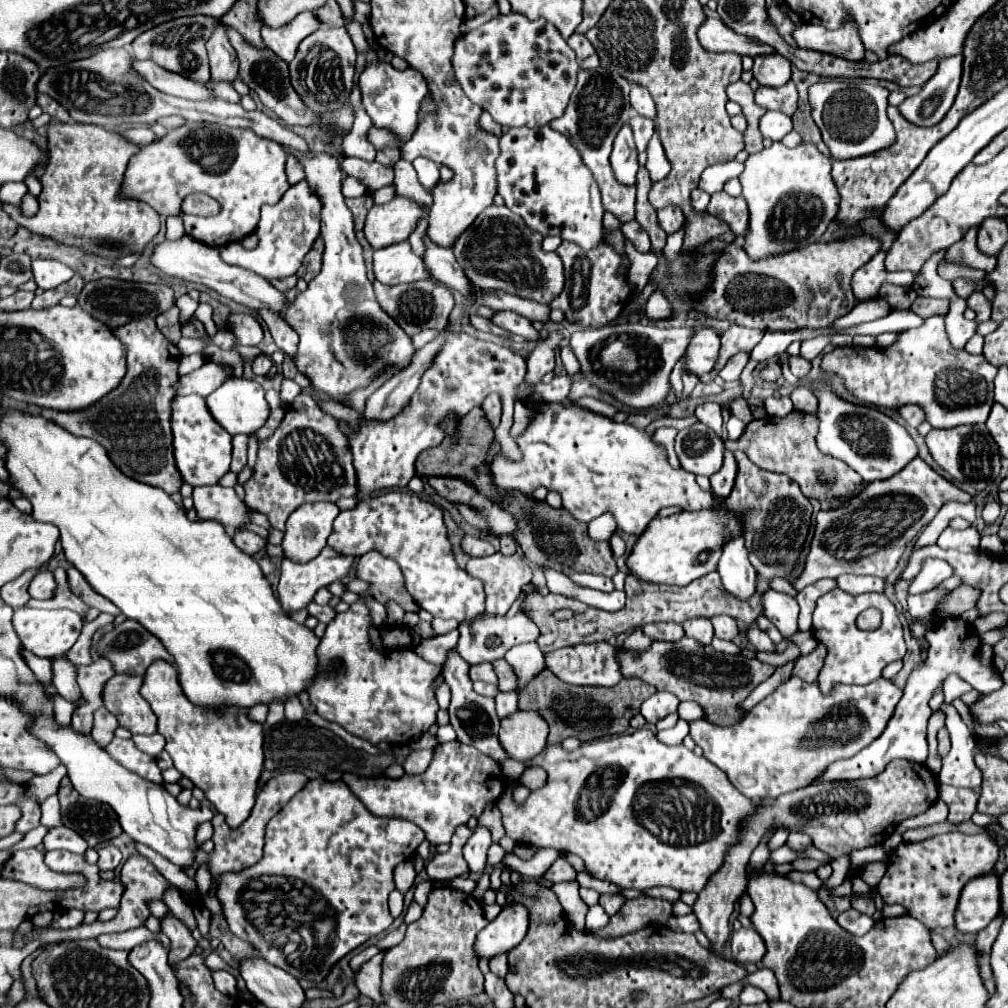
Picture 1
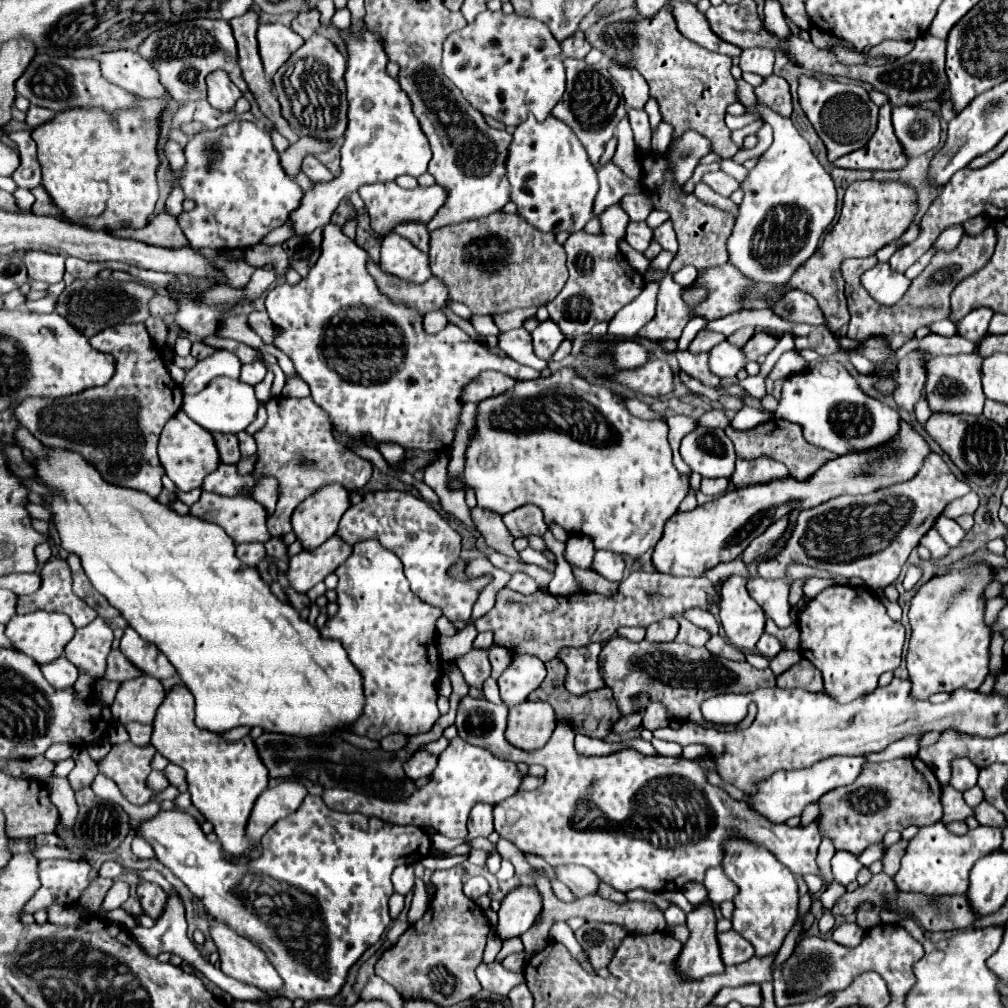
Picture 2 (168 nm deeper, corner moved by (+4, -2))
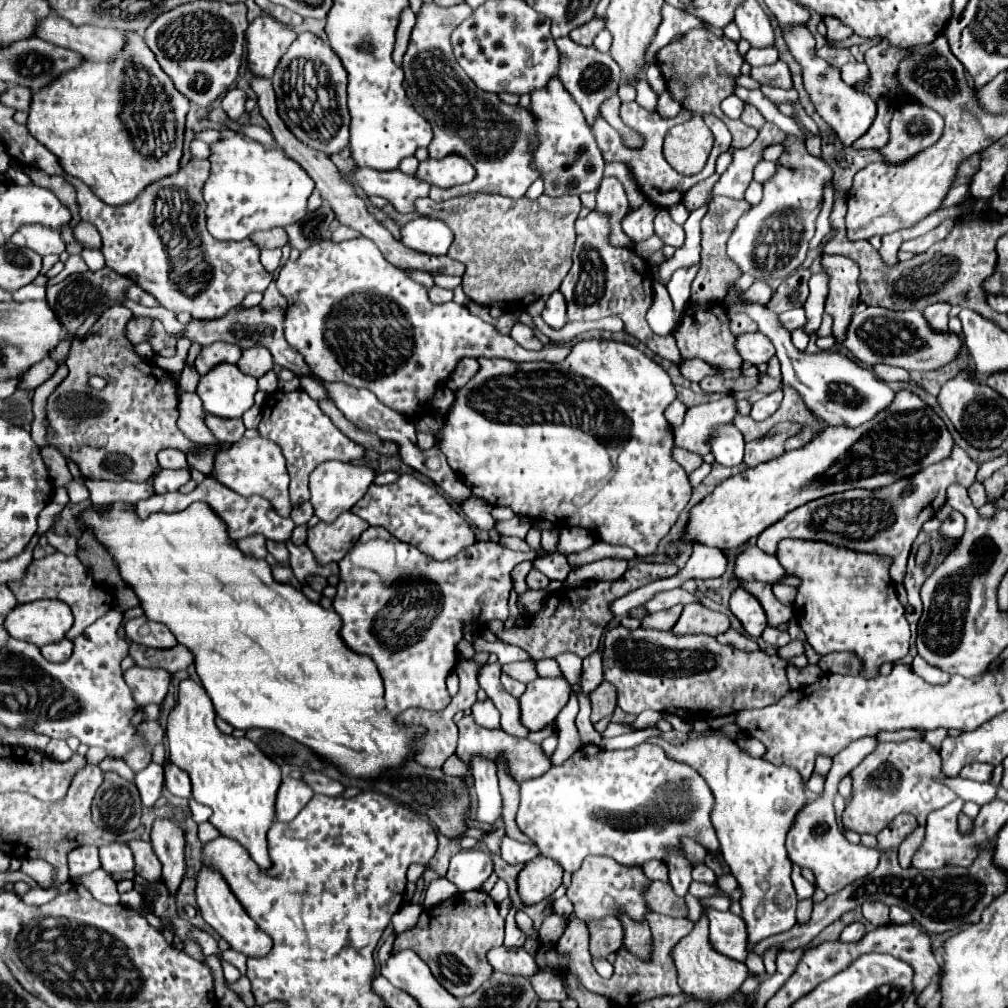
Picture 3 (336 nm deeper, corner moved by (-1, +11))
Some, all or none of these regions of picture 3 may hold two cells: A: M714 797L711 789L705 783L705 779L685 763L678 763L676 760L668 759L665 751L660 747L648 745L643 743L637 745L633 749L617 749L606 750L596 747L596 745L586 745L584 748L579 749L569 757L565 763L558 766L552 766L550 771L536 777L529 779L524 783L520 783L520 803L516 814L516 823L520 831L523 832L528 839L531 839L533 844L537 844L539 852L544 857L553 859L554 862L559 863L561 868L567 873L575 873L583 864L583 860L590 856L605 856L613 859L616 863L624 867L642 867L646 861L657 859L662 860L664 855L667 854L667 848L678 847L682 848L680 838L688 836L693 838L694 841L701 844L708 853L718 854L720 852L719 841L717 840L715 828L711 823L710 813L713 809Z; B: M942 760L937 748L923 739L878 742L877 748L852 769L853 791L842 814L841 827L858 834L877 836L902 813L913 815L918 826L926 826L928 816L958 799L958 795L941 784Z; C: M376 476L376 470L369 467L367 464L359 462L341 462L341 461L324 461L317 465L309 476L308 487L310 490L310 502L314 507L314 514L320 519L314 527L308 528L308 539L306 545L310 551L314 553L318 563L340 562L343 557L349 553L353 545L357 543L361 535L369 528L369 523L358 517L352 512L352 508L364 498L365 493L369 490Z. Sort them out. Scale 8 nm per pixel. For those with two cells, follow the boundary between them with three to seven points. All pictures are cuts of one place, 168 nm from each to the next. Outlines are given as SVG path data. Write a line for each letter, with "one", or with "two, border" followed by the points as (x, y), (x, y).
A: one
B: one
C: two, border (351, 510), (345, 510), (331, 522), (320, 522)

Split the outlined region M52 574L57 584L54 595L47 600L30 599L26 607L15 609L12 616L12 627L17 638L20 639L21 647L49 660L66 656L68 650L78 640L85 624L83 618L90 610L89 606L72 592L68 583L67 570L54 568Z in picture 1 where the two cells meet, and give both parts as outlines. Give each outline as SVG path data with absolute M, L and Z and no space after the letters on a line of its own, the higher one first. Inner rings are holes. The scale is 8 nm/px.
M54 568L52 574L57 584L54 595L51 598L47 598L47 600L30 599L27 602L27 606L34 609L72 610L72 612L76 612L83 619L90 608L72 592L68 583L67 570Z
M26 606L15 609L12 616L12 627L20 639L21 647L49 660L66 656L78 640L83 624L85 621L80 615L67 609L34 609Z

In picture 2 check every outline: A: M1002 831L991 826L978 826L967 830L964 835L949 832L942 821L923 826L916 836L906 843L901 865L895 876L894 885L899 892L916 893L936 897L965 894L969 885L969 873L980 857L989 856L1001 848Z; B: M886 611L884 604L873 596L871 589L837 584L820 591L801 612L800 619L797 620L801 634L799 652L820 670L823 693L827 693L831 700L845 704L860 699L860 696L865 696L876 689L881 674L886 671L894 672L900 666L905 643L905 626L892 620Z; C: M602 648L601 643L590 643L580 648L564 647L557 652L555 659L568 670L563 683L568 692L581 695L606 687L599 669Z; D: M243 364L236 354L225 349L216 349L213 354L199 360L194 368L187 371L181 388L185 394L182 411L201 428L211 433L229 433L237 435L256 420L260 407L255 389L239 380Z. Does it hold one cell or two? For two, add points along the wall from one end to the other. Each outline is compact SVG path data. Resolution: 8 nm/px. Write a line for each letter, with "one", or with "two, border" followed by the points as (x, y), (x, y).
A: one
B: one
C: one
D: two, border (238, 379), (219, 375), (200, 391), (185, 395)

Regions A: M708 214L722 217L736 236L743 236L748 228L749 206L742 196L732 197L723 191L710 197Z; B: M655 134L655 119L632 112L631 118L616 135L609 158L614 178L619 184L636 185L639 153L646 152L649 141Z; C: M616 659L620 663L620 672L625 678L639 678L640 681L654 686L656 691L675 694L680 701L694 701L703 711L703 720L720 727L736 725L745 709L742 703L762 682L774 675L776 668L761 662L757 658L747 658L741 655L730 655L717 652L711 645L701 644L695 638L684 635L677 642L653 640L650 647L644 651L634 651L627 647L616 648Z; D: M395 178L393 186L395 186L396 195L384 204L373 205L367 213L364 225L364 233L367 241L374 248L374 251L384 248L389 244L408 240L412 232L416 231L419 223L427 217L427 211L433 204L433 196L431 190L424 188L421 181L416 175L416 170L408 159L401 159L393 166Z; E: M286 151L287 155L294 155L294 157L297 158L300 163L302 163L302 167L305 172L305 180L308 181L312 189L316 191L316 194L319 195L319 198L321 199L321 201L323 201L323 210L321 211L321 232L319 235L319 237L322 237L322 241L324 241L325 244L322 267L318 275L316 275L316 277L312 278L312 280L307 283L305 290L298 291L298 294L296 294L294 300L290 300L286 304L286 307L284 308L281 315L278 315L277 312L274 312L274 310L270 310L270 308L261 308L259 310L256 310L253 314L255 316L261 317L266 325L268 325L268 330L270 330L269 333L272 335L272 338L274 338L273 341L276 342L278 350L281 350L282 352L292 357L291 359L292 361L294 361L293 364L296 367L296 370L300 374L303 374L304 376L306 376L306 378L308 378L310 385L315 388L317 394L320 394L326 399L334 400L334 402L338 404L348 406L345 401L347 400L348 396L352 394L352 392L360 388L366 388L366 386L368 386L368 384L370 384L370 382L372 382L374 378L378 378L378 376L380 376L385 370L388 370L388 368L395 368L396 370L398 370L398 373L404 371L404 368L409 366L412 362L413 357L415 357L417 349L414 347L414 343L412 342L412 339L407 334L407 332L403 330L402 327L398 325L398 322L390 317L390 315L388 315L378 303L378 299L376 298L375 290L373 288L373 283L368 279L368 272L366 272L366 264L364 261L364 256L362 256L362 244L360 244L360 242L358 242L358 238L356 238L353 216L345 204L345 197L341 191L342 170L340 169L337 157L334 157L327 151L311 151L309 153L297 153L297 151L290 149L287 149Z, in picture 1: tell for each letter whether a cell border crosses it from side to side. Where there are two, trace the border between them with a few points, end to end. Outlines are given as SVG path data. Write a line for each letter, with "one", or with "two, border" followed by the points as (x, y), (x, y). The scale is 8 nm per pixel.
A: one
B: two, border (626, 123), (631, 129), (638, 153)
C: one
D: two, border (396, 193), (398, 192), (406, 197), (410, 197), (426, 211)
E: two, border (281, 315), (298, 338), (296, 350), (292, 357)

